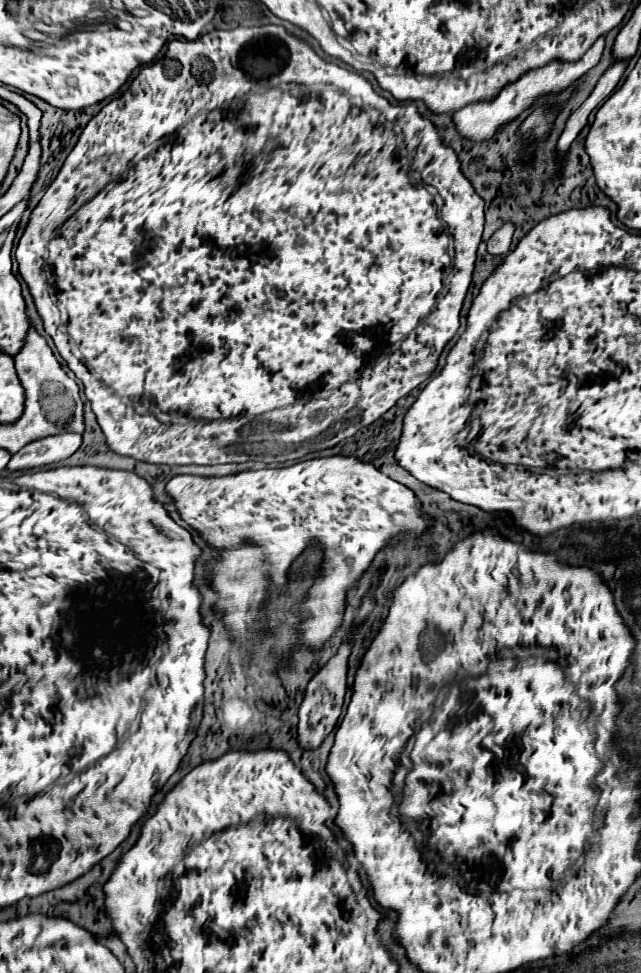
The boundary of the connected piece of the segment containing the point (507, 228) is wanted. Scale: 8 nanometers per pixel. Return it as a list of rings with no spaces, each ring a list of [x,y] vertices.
[[[507,221],[501,229],[497,229],[497,231],[491,235],[491,239],[487,241],[487,251],[493,253],[493,255],[503,255],[503,253],[507,253],[509,247],[511,247],[513,231],[515,231],[513,221]]]

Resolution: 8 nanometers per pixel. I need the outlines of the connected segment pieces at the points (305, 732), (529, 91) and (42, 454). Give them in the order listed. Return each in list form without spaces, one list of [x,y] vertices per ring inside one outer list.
[[[343,643],[337,651],[335,657],[329,659],[327,665],[323,665],[313,679],[307,685],[303,703],[299,707],[299,743],[301,747],[319,747],[321,741],[333,731],[339,715],[341,715],[341,707],[343,707],[343,699],[345,699],[345,689],[347,689],[347,657],[351,653],[351,647],[347,643]]]
[[[599,37],[591,47],[589,51],[579,59],[579,61],[573,61],[573,63],[567,63],[567,61],[561,61],[561,59],[553,59],[549,61],[545,67],[537,67],[533,71],[527,71],[523,73],[517,81],[505,85],[491,101],[475,101],[475,103],[467,103],[465,107],[453,111],[453,123],[457,127],[457,131],[469,139],[489,139],[497,127],[505,125],[507,121],[515,119],[521,111],[525,111],[527,107],[531,107],[535,103],[537,97],[545,95],[545,93],[559,93],[563,89],[567,89],[575,79],[579,79],[583,73],[587,73],[591,67],[595,67],[601,59],[601,53],[603,53],[603,47],[605,47],[605,39]]]
[[[73,433],[39,439],[37,443],[29,443],[29,447],[23,447],[17,455],[13,455],[7,469],[27,471],[27,469],[37,469],[51,463],[59,463],[71,457],[77,451],[77,447],[81,447],[81,435],[73,435]]]

